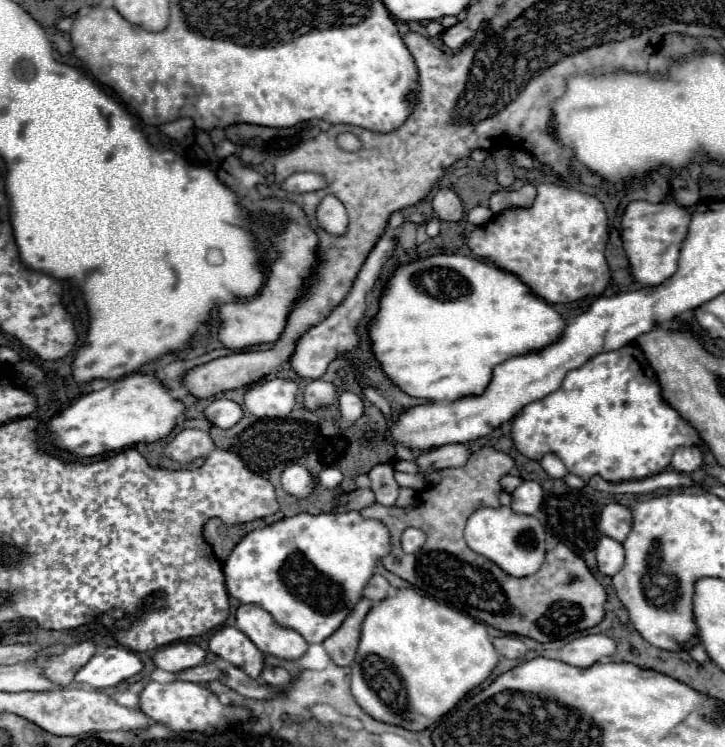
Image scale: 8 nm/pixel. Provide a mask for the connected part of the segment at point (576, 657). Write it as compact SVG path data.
M589 635L577 641L569 641L561 647L561 661L567 665L589 667L601 657L611 657L615 653L615 641L605 635Z

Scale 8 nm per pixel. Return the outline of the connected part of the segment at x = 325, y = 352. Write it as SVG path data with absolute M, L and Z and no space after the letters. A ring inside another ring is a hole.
M361 267L355 283L353 283L353 289L349 291L349 295L345 297L345 301L335 307L331 311L331 315L327 319L323 319L321 323L317 323L315 327L311 327L309 331L305 331L297 343L295 343L295 351L293 355L289 357L289 367L299 375L299 377L307 377L307 379L319 379L327 365L337 357L337 353L341 351L351 351L357 347L357 335L355 335L355 329L357 329L357 323L359 319L365 315L365 293L375 285L375 279L379 277L381 273L381 267Z

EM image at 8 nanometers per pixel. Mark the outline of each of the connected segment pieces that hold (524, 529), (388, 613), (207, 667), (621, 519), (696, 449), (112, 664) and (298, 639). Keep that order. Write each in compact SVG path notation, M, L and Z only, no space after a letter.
M481 507L477 509L465 527L467 545L499 565L511 577L527 577L539 571L545 557L545 529L533 515L519 515L511 507Z
M411 587L397 589L387 599L373 603L365 621L361 625L361 639L353 663L353 683L351 691L355 701L373 719L401 725L411 731L421 731L441 719L449 709L453 709L471 689L481 685L497 665L497 651L489 641L483 623L471 619L469 615L447 607L431 597L419 595Z
M203 663L203 665L191 667L187 671L175 673L175 679L191 681L191 683L209 683L213 679L221 679L221 669L215 663Z
M619 503L605 505L599 517L599 529L603 535L621 543L631 529L631 511Z
M699 445L693 447L679 447L673 453L671 467L679 473L693 473L695 469L703 467L703 451Z
M107 647L105 651L93 655L87 665L75 673L75 683L89 685L93 689L105 689L139 673L141 669L143 663L133 651L123 647Z
M241 605L237 609L237 629L243 631L259 651L279 659L299 659L309 647L297 631L279 627L267 611L255 605Z

